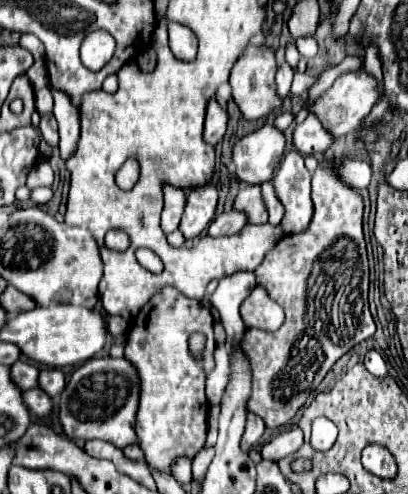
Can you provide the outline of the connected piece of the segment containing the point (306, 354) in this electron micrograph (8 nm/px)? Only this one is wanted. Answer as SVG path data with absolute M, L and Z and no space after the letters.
M319 166L319 168L315 170L315 174L313 174L313 182L311 182L311 198L313 198L313 206L315 206L315 212L313 212L313 218L311 218L311 222L309 222L309 228L307 228L307 230L303 230L303 232L299 232L299 234L291 234L289 238L281 238L281 240L279 240L279 242L277 242L277 244L275 244L275 246L273 246L273 248L271 248L271 250L269 250L267 254L265 254L265 258L263 258L263 262L261 262L261 264L259 264L259 268L255 270L255 280L257 280L257 286L261 286L261 288L265 288L265 290L267 290L267 294L269 294L269 298L271 298L273 302L277 302L279 306L283 306L283 310L285 310L285 322L283 322L283 326L281 326L279 330L275 330L275 332L269 332L269 330L259 330L259 328L249 328L249 330L245 332L245 336L243 336L243 340L241 340L241 346L243 346L243 352L247 354L247 358L249 358L249 362L251 362L251 376L253 376L253 378L251 378L251 398L247 400L247 412L251 412L251 414L255 414L255 416L259 416L259 418L261 418L261 420L265 422L265 426L267 426L267 428L279 428L279 426L283 426L283 424L287 424L287 422L289 422L289 420L291 420L293 416L295 416L295 412L297 412L297 410L299 410L299 408L303 406L303 402L307 400L307 396L309 396L309 392L313 390L311 386L319 386L319 384L321 384L321 380L325 378L325 374L327 374L327 372L331 370L331 366L333 366L333 364L335 364L335 362L337 362L337 360L339 360L339 358L341 358L341 356L343 356L345 352L349 352L349 350L351 350L351 348L353 348L355 344L359 344L359 342L363 342L365 338L369 338L369 336L373 336L376 331L376 324L375 324L375 330L371 328L371 332L367 332L367 330L361 330L359 334L357 334L357 332L353 332L353 334L331 334L331 332L323 332L323 330L315 330L315 326L307 326L307 324L305 324L305 292L307 292L307 280L309 280L309 276L311 276L311 266L313 266L313 264L315 264L315 262L319 260L319 256L323 254L323 250L327 250L327 248L331 248L331 246L333 246L335 242L339 242L339 238L351 238L351 240L353 240L353 246L355 246L355 248L345 248L345 256L353 256L353 266L357 266L357 264L359 264L359 266L361 266L361 264L367 264L367 268L360 268L360 270L362 271L362 278L361 278L361 283L358 286L360 290L360 296L361 298L367 298L367 304L368 304L369 283L370 283L368 256L367 256L367 262L363 260L363 258L365 258L365 254L367 254L367 250L366 250L365 238L363 238L363 222L361 222L361 216L363 216L363 202L361 202L361 196L359 196L359 192L357 192L357 190L351 190L349 186L343 186L343 182L339 182L339 180L335 180L335 176L331 174L331 166Z

